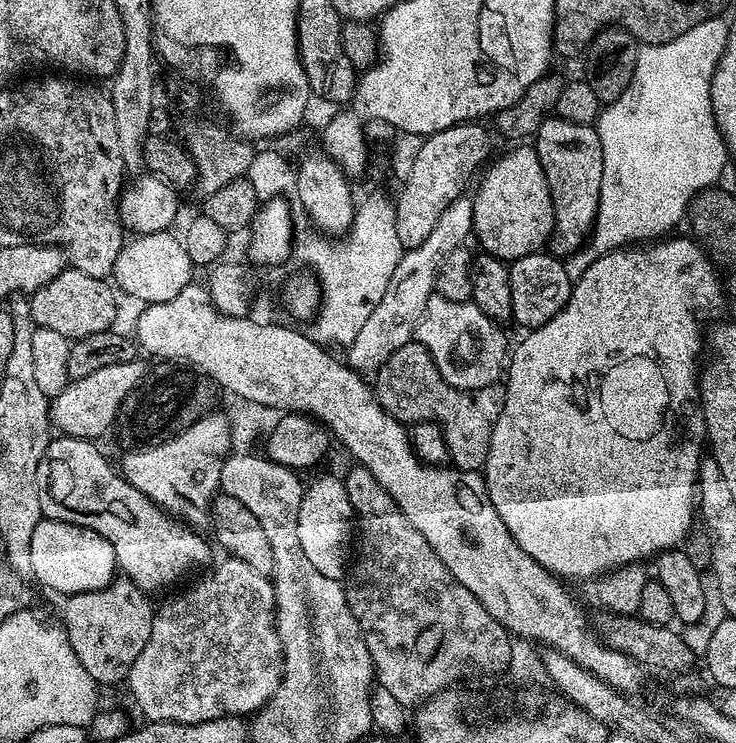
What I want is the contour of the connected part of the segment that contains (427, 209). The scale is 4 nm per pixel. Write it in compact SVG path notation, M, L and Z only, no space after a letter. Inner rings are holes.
M480 122L455 124L421 139L418 158L414 158L410 174L406 174L406 178L399 185L400 193L394 196L396 229L405 250L426 240L426 234L434 230L434 222L438 222L442 210L446 210L450 202L465 195L467 188L464 187L468 183L471 185L477 173L485 167L489 159L488 132L482 125Z

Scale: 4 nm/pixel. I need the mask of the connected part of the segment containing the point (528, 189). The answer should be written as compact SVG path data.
M512 146L505 156L483 169L476 192L472 196L472 231L485 253L499 260L511 262L531 252L539 252L551 241L554 206L550 198L550 186L538 162L538 154L532 146Z

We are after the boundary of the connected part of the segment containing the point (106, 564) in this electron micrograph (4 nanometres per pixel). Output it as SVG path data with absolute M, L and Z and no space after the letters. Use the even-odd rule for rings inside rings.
M43 518L34 526L31 539L31 563L35 579L40 579L56 592L71 594L98 590L112 583L117 575L114 546L89 528L74 526L70 522Z

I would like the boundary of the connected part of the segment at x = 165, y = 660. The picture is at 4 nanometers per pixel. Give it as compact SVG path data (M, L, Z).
M224 558L224 561L213 570L209 576L204 576L193 588L185 590L181 596L176 596L173 600L168 600L164 605L155 609L152 617L152 629L150 630L150 642L146 642L142 654L138 654L138 662L130 670L126 681L126 688L132 691L132 696L136 699L136 704L145 712L149 721L169 720L179 724L193 724L194 722L206 722L214 718L223 716L243 716L255 714L267 704L268 699L273 696L280 685L280 677L284 674L284 651L278 638L276 629L276 603L274 602L274 590L272 589L271 579L258 570L246 566L246 562Z

